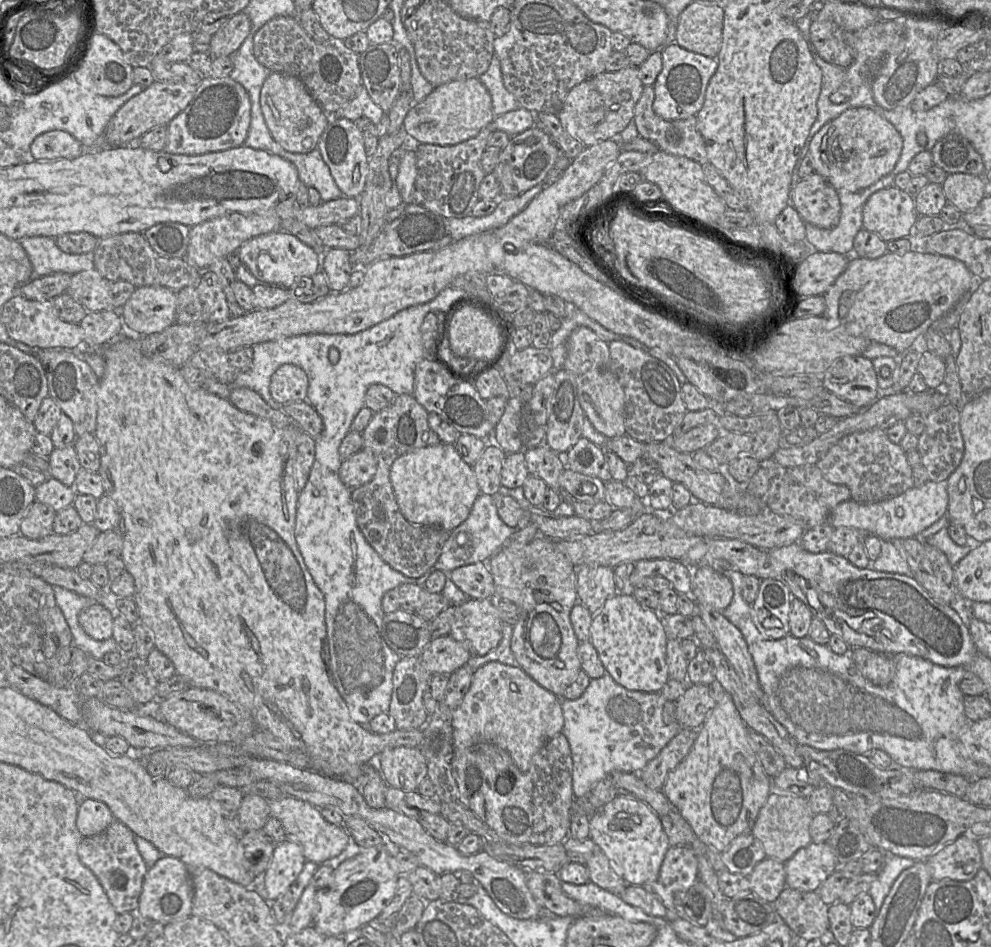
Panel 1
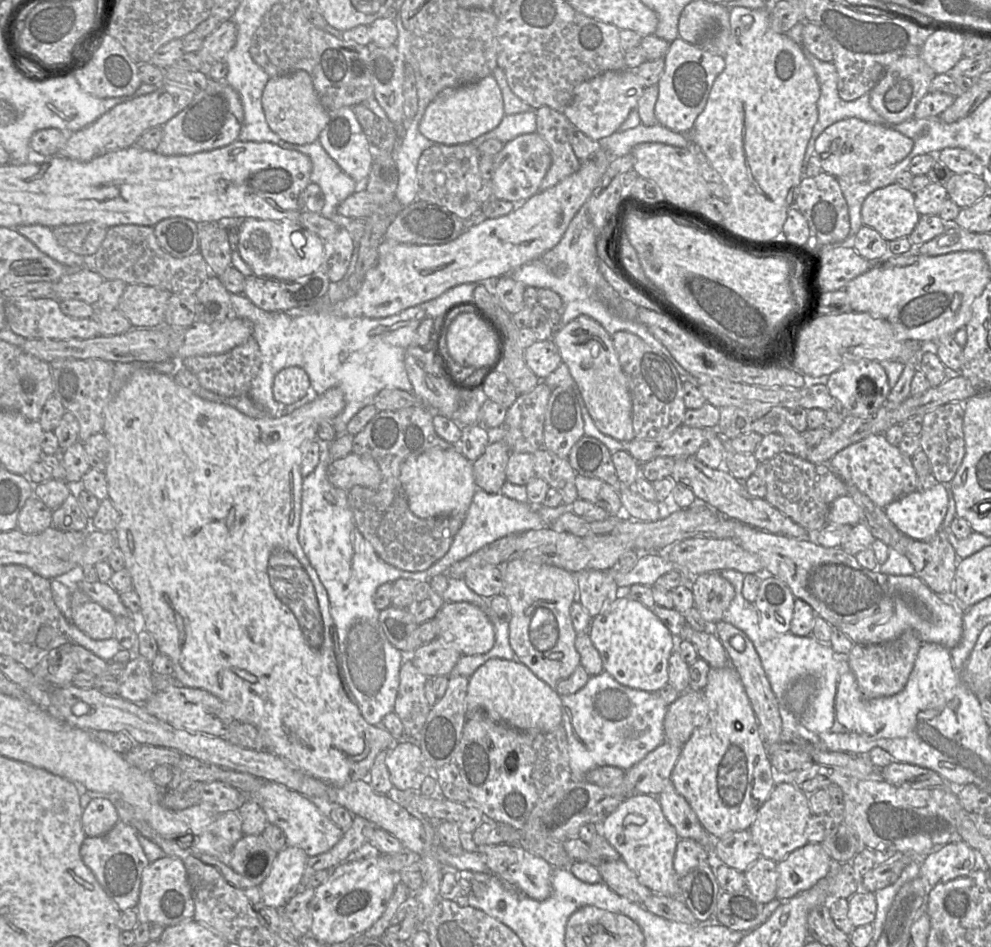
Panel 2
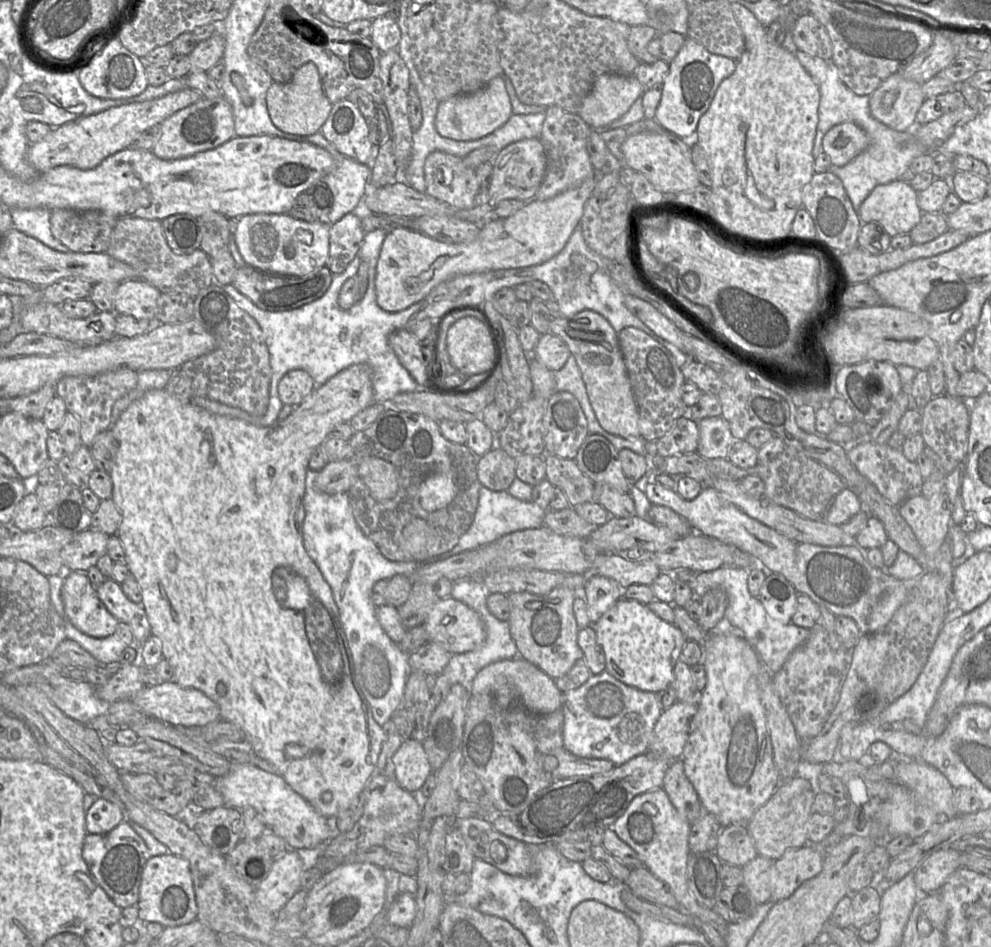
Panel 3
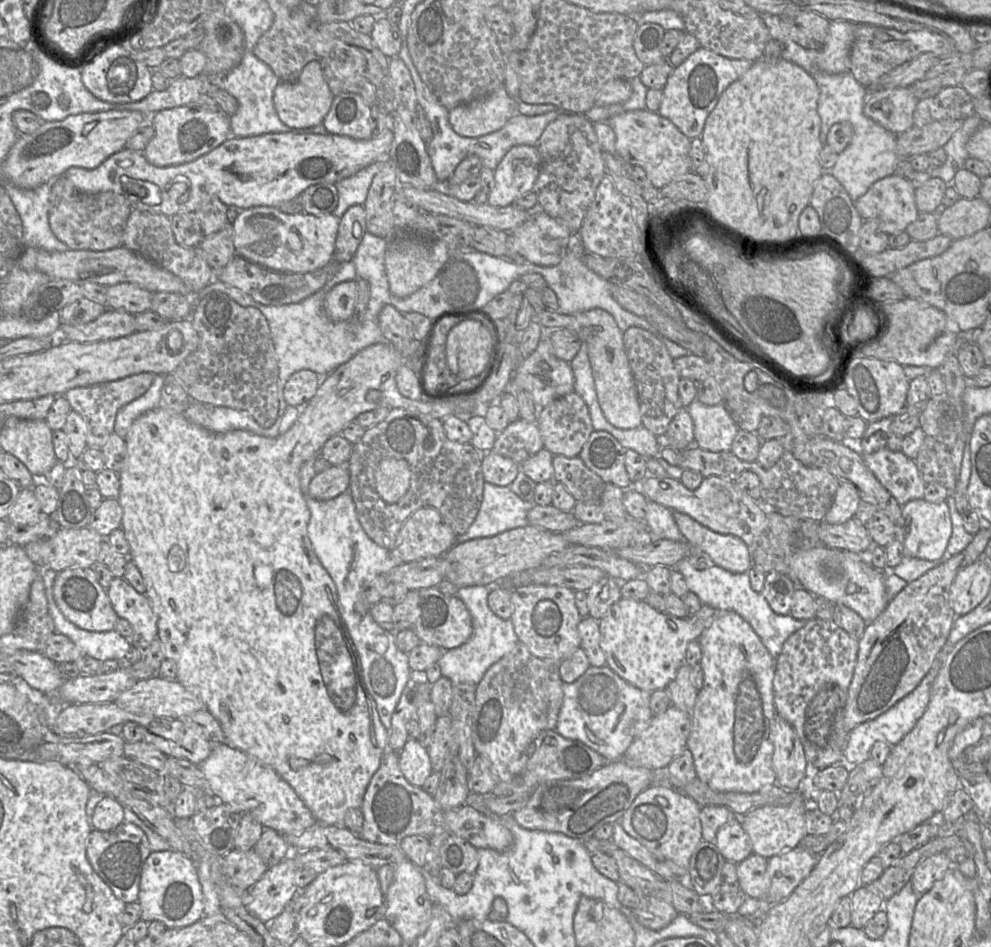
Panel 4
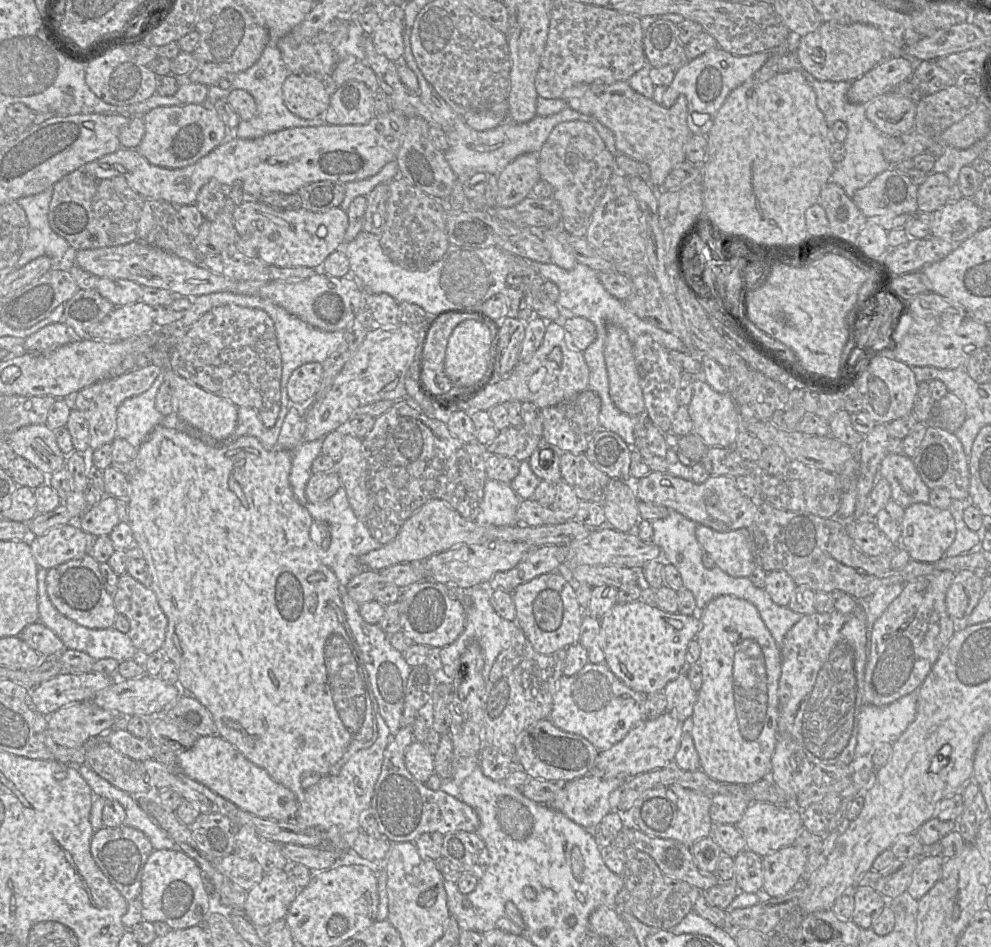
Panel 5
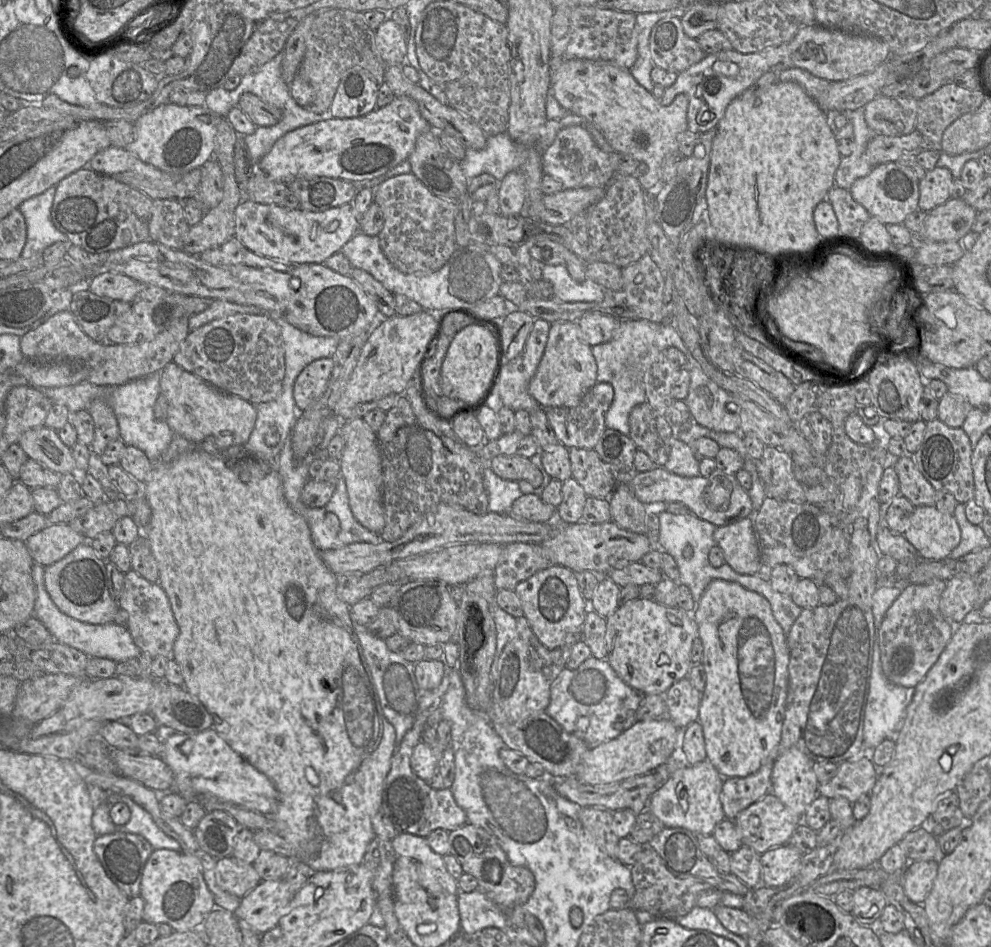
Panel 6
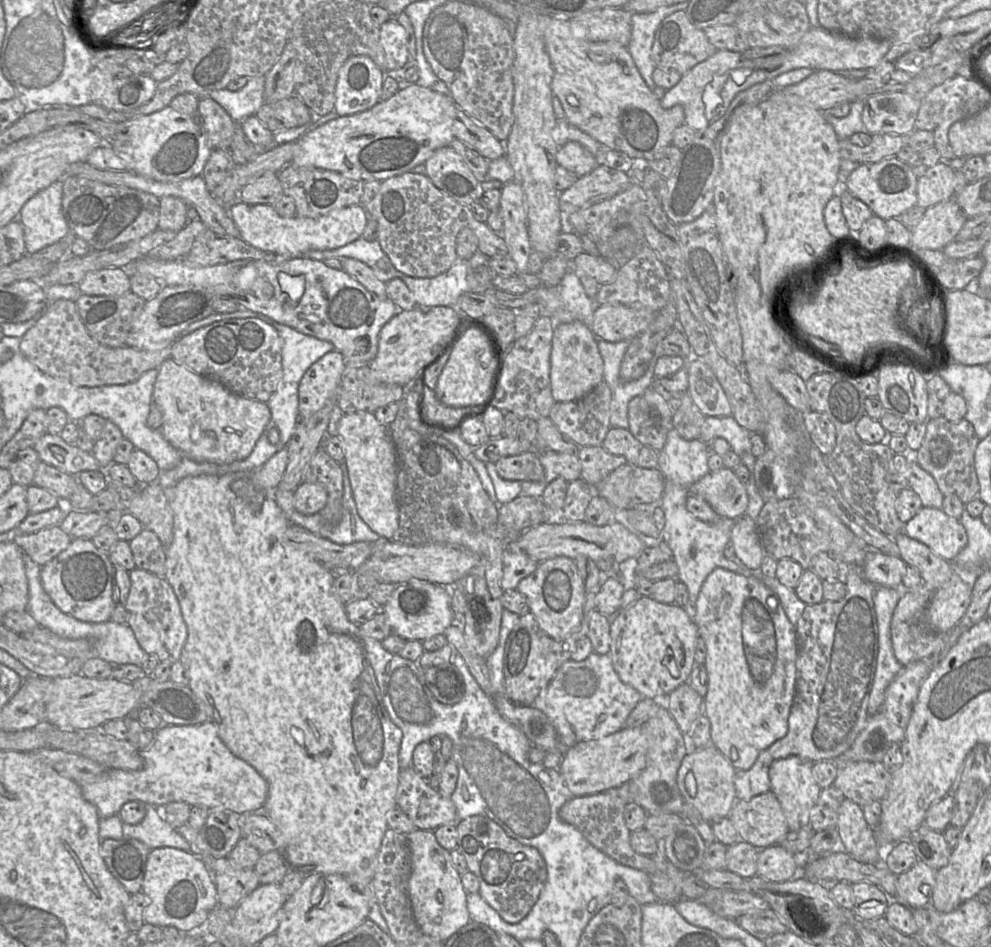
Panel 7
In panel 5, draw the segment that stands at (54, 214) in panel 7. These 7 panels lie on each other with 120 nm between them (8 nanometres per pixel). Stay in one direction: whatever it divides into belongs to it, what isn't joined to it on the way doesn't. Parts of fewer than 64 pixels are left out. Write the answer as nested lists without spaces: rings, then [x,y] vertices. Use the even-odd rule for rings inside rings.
[[[53,187],[45,191],[18,199],[16,202],[24,210],[28,225],[28,240],[26,246],[17,261],[17,268],[23,267],[40,256],[48,256],[52,260],[52,268],[69,269],[74,264],[74,251],[69,243],[55,233],[49,223],[50,202],[53,196]]]

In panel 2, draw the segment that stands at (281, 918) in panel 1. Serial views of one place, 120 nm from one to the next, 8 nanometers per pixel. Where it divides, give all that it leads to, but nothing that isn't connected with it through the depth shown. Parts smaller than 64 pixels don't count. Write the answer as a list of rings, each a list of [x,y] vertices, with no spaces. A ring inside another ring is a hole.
[[[355,815],[351,827],[344,832],[342,838],[334,847],[325,853],[309,857],[302,876],[302,888],[307,887],[309,879],[317,871],[340,865],[341,861],[347,858],[349,854],[361,848],[366,842],[363,829],[368,824],[373,823]]]

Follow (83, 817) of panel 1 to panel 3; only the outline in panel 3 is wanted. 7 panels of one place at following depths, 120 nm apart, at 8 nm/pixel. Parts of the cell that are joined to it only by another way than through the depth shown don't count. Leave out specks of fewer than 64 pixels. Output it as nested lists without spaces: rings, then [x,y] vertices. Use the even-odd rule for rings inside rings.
[[[98,797],[86,811],[87,833],[105,834],[126,819],[124,809],[113,802]]]

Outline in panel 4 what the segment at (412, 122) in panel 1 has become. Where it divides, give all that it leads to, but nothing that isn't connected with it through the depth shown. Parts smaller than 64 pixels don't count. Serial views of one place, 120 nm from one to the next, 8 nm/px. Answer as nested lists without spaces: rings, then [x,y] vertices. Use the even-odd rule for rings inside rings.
[[[503,84],[483,98],[451,109],[449,122],[463,137],[480,137],[501,129],[517,112],[517,100],[508,94]]]

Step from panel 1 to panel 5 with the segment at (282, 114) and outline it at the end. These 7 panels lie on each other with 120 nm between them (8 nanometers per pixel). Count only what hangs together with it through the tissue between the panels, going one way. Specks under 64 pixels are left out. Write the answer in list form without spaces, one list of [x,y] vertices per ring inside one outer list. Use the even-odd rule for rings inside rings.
[[[289,74],[282,86],[288,110],[303,119],[314,119],[327,110],[331,95],[324,82],[307,74]]]

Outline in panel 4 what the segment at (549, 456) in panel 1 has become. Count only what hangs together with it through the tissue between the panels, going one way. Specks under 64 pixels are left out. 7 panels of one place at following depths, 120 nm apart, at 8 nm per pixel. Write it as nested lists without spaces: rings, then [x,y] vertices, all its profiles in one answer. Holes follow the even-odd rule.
[[[553,457],[553,481],[561,483],[576,502],[599,503],[606,483],[579,457]]]

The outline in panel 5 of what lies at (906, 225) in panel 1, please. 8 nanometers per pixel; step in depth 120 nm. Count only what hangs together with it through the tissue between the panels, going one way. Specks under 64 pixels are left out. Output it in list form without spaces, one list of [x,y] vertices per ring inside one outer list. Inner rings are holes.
[[[890,167],[877,175],[865,187],[858,189],[852,200],[867,220],[875,220],[886,231],[903,228],[905,223],[918,212],[918,186],[904,174]]]

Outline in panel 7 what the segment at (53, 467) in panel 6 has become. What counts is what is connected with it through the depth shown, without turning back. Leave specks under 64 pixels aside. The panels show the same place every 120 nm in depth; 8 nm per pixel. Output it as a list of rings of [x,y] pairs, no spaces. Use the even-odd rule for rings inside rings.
[[[46,433],[33,448],[42,462],[73,476],[78,476],[84,471],[101,469],[92,452],[88,453],[76,445],[69,445],[59,434]]]

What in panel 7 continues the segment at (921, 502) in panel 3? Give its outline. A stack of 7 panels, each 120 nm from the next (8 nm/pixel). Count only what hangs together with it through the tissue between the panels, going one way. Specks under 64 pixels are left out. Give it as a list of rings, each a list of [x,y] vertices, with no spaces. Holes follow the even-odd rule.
[[[922,507],[905,523],[903,533],[927,545],[947,561],[953,561],[968,542],[960,520],[948,516],[941,508]]]

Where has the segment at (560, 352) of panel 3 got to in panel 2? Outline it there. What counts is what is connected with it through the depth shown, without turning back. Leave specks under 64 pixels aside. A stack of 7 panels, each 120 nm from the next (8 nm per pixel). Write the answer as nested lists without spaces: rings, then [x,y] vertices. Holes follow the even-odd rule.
[[[552,339],[535,341],[524,350],[524,358],[527,366],[541,381],[562,363],[560,351]]]

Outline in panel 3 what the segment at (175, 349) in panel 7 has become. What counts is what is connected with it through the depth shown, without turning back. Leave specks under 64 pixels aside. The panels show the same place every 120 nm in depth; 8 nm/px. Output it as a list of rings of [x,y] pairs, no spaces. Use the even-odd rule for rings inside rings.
[[[213,282],[210,286],[207,288],[202,289],[199,294],[194,298],[194,313],[193,313],[193,319],[200,322],[205,329],[207,329],[216,339],[216,347],[211,352],[202,355],[200,357],[194,358],[192,360],[189,360],[185,362],[183,365],[180,366],[179,369],[183,374],[185,374],[192,383],[192,391],[194,396],[200,396],[200,397],[206,397],[214,401],[218,401],[222,404],[233,406],[240,408],[247,413],[254,415],[254,416],[263,416],[268,408],[269,404],[269,387],[270,387],[270,381],[271,381],[271,366],[270,366],[270,356],[269,351],[267,348],[267,345],[265,343],[265,339],[263,336],[263,333],[261,331],[260,326],[256,322],[256,320],[251,317],[247,312],[242,310],[236,302],[231,298],[230,295],[226,293],[226,291],[222,288],[221,285],[219,285],[216,282]]]

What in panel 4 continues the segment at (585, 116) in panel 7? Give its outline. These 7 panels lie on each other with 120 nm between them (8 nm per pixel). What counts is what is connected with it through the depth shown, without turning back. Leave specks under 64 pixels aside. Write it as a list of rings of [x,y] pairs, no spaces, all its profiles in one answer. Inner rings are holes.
[[[648,109],[632,110],[613,116],[608,121],[616,135],[618,157],[633,166],[640,166],[652,185],[661,189],[692,171],[691,139],[685,136],[669,119]]]

